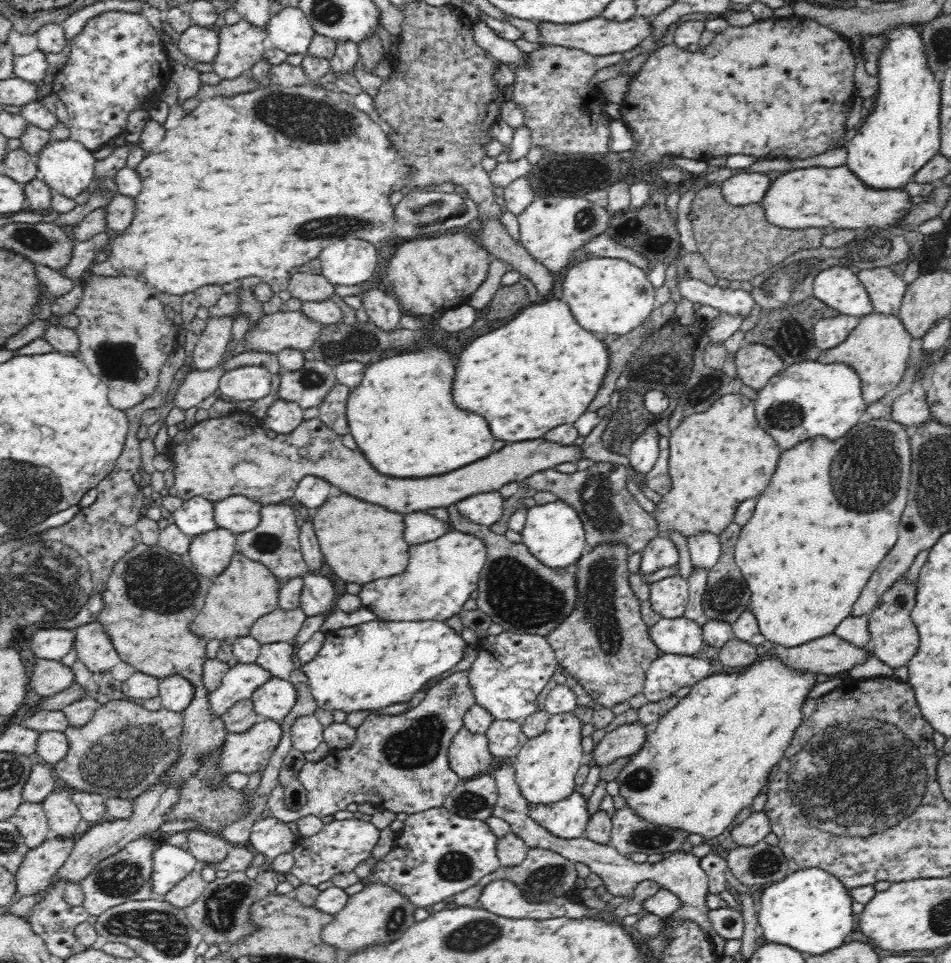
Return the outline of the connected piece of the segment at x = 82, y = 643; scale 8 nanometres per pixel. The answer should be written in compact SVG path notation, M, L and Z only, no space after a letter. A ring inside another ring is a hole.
M98 622L80 625L74 633L77 658L85 664L90 674L110 672L120 662L110 638Z

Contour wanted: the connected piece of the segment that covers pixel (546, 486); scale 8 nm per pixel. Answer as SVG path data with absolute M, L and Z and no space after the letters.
M595 463L584 472L562 474L548 469L538 472L524 482L537 491L553 492L560 500L568 503L576 510L585 530L585 541L590 548L600 545L624 545L630 552L641 550L658 537L656 520L652 514L646 513L629 492L627 481L630 475L622 464Z

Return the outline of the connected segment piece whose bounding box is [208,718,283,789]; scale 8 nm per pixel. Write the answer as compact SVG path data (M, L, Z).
M266 718L260 719L258 724L254 724L248 732L244 734L227 734L225 741L223 742L220 752L220 758L218 758L218 774L214 778L208 780L208 787L210 789L219 789L222 783L227 783L226 778L232 774L232 772L242 772L242 774L251 775L256 772L263 772L266 765L269 763L270 756L278 742L280 742L280 736L282 736L281 724L276 720L270 720Z

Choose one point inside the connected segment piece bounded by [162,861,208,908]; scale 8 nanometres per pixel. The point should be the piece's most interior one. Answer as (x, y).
(188, 890)

